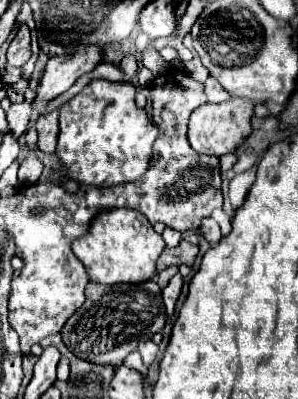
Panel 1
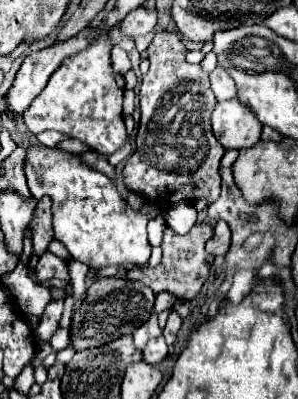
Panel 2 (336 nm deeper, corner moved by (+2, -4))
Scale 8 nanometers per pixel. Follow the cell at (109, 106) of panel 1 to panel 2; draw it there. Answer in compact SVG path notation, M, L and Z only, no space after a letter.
M104 35L104 39L98 39L88 51L64 59L64 63L52 73L44 91L22 113L32 135L50 129L60 131L70 139L86 143L92 151L104 157L110 157L126 145L128 133L122 117L124 79L112 69L110 49L112 39Z

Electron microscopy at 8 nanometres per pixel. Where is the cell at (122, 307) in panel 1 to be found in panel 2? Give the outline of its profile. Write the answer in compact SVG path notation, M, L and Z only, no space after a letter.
M104 277L94 281L86 289L86 297L80 309L72 315L70 341L74 349L76 351L94 349L104 343L116 341L124 335L132 335L146 319L150 319L154 311L154 299L156 299L156 293L150 287L144 287L140 281L132 281L128 277L124 279Z

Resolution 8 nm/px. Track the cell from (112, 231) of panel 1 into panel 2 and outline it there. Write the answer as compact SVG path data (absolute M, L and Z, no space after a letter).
M30 145L26 157L26 179L30 193L40 199L48 195L52 199L52 227L54 237L66 245L70 255L92 269L102 269L110 265L130 265L130 267L144 267L150 259L150 243L146 235L146 223L150 219L148 211L134 211L126 205L124 197L116 191L110 177L100 171L90 169L78 155L70 155L58 149L50 149L44 145Z

